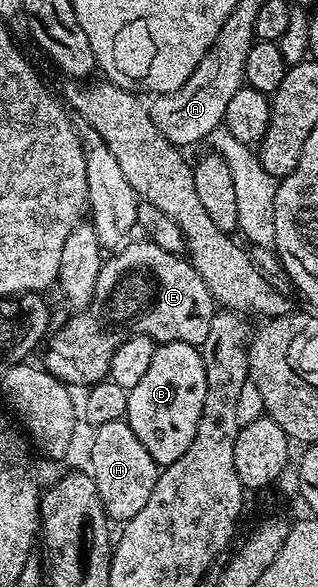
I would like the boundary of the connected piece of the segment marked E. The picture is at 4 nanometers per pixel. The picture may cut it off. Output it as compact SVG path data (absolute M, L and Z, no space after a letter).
M129 241L102 262L92 301L82 315L72 314L58 331L56 328L48 340L49 348L48 343L44 348L44 369L70 388L85 389L106 378L115 349L131 337L146 335L158 345L199 345L211 329L215 304L188 258L159 249L154 243L140 242Z

